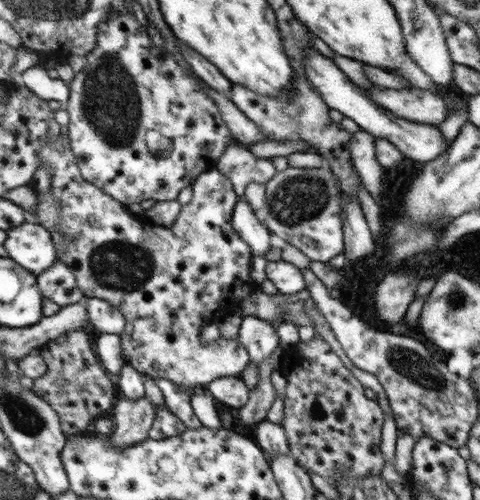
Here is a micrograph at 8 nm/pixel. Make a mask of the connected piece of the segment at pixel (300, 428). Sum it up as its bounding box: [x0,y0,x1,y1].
[282,334,386,484]

